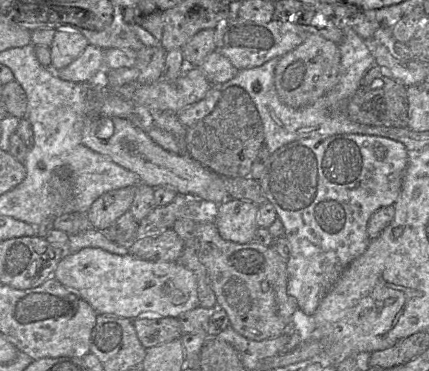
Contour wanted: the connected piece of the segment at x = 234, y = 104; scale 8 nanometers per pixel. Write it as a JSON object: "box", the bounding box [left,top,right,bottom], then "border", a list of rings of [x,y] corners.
{"box":[185,86,264,178],"border":[[[238,86],[223,90],[213,111],[188,128],[185,136],[185,153],[228,178],[249,177],[252,164],[263,145],[264,133],[259,112],[248,93]]]}

